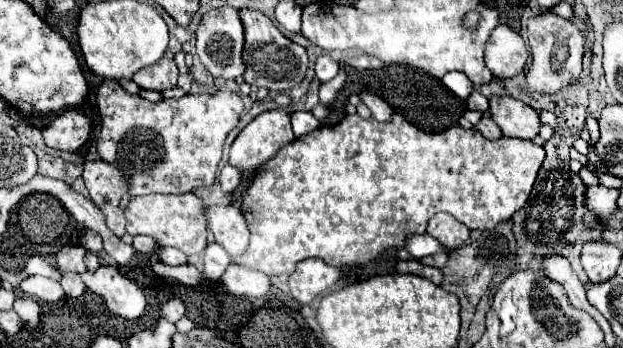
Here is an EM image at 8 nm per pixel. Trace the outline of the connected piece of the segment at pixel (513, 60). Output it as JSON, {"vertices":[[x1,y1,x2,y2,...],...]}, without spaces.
{"vertices":[[497,25,485,45,485,63,489,71,499,77,513,77,523,71,527,61,525,41,507,25]]}

